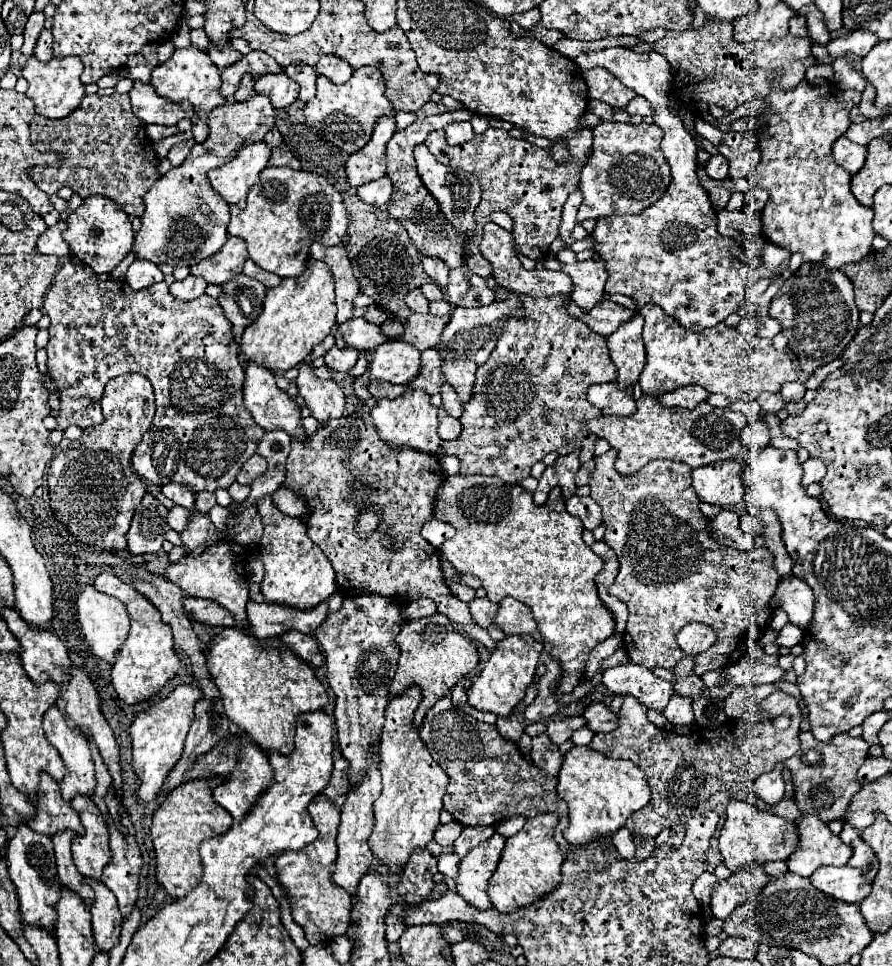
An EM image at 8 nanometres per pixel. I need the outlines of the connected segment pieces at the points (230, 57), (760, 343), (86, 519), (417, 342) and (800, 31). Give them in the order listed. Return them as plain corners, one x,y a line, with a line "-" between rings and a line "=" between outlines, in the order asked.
210,45
210,47
208,47
208,55
210,55
210,59
212,59
220,69
224,69
224,67
240,61
240,57
244,57
242,53
230,49
230,45
226,45
224,49
216,49
214,45
=
648,303
640,309
644,317
646,367
640,373
640,387
646,395
658,397
684,385
702,385
710,393
722,393
730,401
752,401
760,393
778,393
788,381
798,381
798,373
786,351
776,351
772,339
744,337
736,327
720,323
704,331
684,329
676,319
668,317
658,305
=
126,373
108,381
102,395
102,413
104,421
100,425
92,425
84,429
78,449
66,449
54,455
48,469
48,503
32,505
34,499
26,499
18,493
18,513
32,527
32,541
44,561
60,561
60,557
68,557
72,549
96,549
96,551
126,551
126,533
130,527
130,519
140,505
140,499
146,493
144,481
132,469
132,453
136,445
142,441
142,435
150,429
154,417
154,391
152,383
138,373
=
412,313
408,317
408,323
404,325
404,335
402,339
410,345
414,345
418,351
424,351
428,347
436,347
440,341
440,333
446,327
450,315
444,317
434,317
434,315
422,315
422,313
=
796,15
796,17
790,19
790,35
794,35
794,37
806,37
808,35
806,33
806,19
804,17

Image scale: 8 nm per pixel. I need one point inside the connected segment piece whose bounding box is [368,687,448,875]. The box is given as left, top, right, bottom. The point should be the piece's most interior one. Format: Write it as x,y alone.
413,785

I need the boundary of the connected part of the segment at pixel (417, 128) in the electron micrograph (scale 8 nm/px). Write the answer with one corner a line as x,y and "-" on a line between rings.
466,109
446,111
442,115
432,115
426,117
424,121
418,119
412,125
408,125
406,129
396,131
386,147
386,161
388,161
386,175
392,179
392,185
394,185
394,193
388,201
390,215
404,225
410,239
418,247
420,255
442,259
450,269
458,269
464,265
464,261
462,261
464,235
456,233
456,229
454,229
454,225
450,225
450,221
444,221
444,215
440,213
440,205
436,205
436,199
428,193
428,189
424,189
424,185
420,185
420,175
416,173
412,149
418,143
424,143
432,131
444,129
446,125
450,125
454,121
470,121
470,119
472,119
472,113

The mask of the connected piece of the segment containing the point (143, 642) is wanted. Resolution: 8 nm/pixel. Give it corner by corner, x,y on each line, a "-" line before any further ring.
100,573
94,581
94,589
120,599
130,615
128,639
120,647
116,655
116,663
112,667
112,685
118,693
118,699
128,705
144,701
154,693
158,693
164,687
164,683
176,675
180,667
180,661
174,655
172,629
168,623
162,621
160,611
142,593
138,593
132,585
124,583
120,577
110,573

